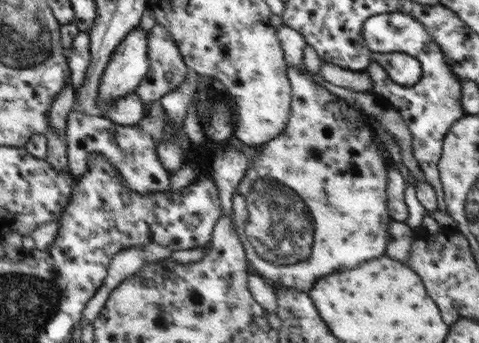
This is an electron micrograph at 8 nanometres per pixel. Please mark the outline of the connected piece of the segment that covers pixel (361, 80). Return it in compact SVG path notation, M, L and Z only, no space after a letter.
M324 62L319 73L327 82L341 86L341 88L349 88L355 92L364 92L374 94L374 82L371 77L364 71L352 71L349 69L335 66L330 62Z

